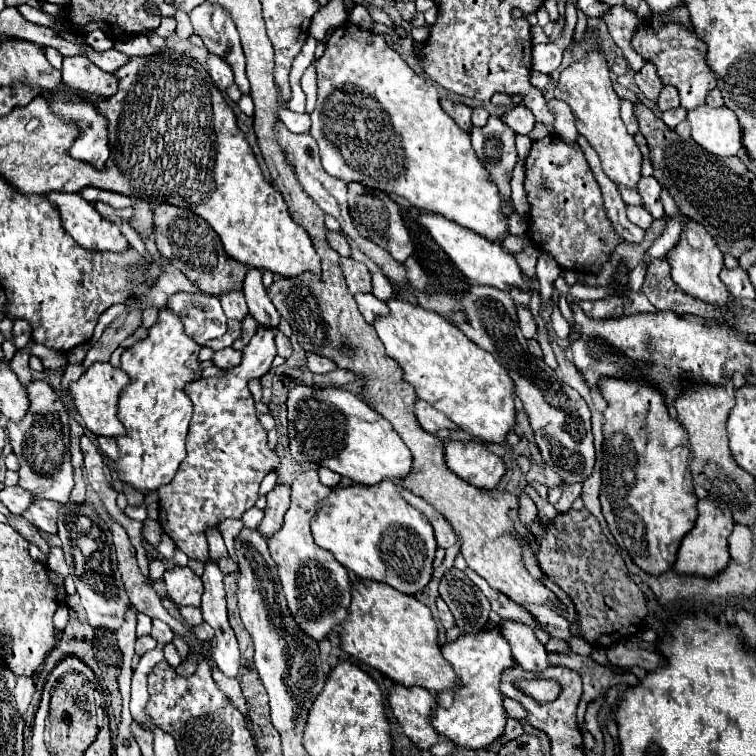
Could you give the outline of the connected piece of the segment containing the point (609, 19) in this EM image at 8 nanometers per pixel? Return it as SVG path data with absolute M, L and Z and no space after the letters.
M614 6L606 16L604 16L604 22L608 26L608 32L614 34L614 42L616 46L622 50L622 54L626 56L628 60L628 66L638 72L646 60L642 56L638 56L630 44L632 40L632 34L634 34L634 28L638 26L638 18L636 14L628 12L624 6Z

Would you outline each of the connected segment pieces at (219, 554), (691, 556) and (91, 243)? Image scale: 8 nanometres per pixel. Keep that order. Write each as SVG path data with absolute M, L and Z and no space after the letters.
M208 528L206 538L209 542L209 555L212 560L218 563L222 558L229 556L224 540L216 528Z
M698 500L698 518L694 528L684 536L680 550L678 550L678 558L674 562L674 570L680 574L698 574L698 576L716 576L720 570L726 568L730 554L728 554L728 536L732 534L732 526L734 520L730 516L728 508L720 508L716 504L712 504L710 500Z
M48 192L46 198L50 198L50 204L58 208L66 234L70 234L82 248L110 252L122 252L128 248L128 240L122 236L118 226L102 218L80 194Z

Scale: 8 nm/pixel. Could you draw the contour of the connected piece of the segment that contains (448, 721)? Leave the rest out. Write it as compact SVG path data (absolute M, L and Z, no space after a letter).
M492 628L480 634L458 636L454 642L446 642L440 650L446 662L456 672L462 686L436 694L436 710L434 716L430 716L430 724L434 724L434 730L440 736L456 746L466 746L474 750L486 748L504 732L506 724L506 710L502 708L504 698L498 686L502 670L516 664L510 646L502 638L500 630Z

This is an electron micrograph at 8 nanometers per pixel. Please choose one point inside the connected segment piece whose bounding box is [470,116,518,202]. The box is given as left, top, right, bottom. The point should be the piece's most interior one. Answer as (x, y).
(494, 144)

